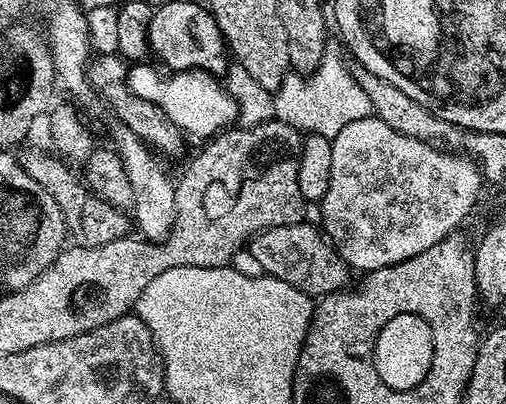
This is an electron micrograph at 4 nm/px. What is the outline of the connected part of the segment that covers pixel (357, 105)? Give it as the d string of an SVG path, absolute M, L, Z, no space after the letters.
M331 51L325 52L320 64L307 75L285 77L284 82L280 84L280 88L275 90L272 102L276 112L275 120L293 125L304 135L317 133L323 137L334 138L338 135L338 131L342 131L342 127L346 127L346 123L354 123L363 117L373 116L370 99L366 99L366 93L362 91L362 87L358 87L358 83L352 78L352 69L349 66L344 66L343 59L338 54L331 53Z

